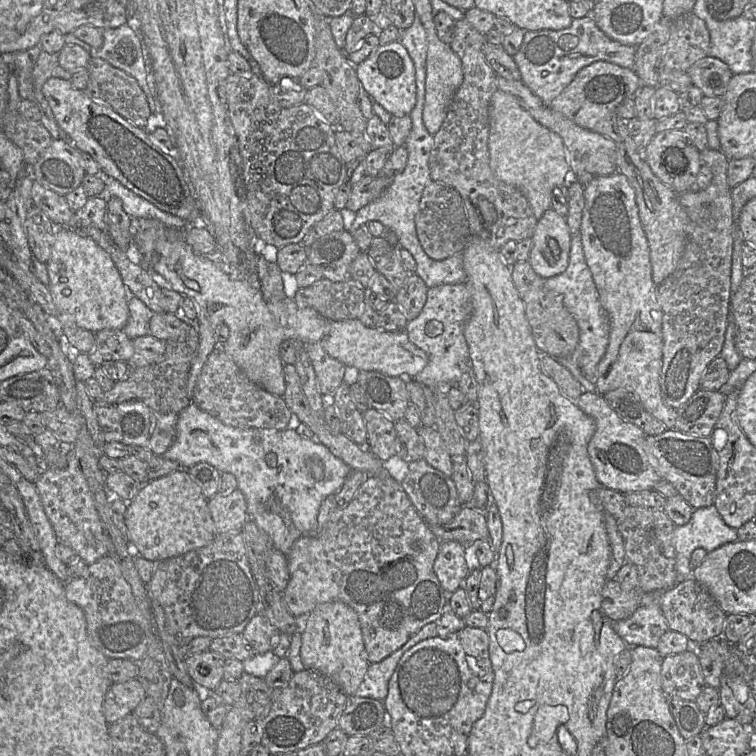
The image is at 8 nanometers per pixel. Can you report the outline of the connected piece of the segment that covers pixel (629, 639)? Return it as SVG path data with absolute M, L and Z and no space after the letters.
M646 592L641 605L627 619L613 621L612 627L629 647L645 646L656 648L660 637L669 629L660 607L661 592Z

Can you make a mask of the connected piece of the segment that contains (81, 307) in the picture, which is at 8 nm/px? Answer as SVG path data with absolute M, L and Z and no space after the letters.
M67 227L56 228L56 238L46 263L49 277L47 288L61 314L70 317L79 328L96 333L100 330L122 330L129 318L127 288L111 256L92 238Z

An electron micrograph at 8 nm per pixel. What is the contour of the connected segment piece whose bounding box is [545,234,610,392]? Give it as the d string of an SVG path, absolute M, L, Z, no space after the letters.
M579 234L572 235L569 263L566 270L559 275L545 279L545 281L548 289L562 297L564 306L575 318L579 328L579 342L573 353L567 357L553 358L572 373L584 391L592 392L593 386L589 385L581 376L584 375L590 382L596 383L598 364L603 358L609 343L610 323L602 307L600 294L592 272L587 265Z

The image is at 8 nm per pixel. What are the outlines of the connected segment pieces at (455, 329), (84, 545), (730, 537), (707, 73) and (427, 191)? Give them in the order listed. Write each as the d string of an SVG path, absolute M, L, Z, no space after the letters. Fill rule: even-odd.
M467 283L443 284L428 289L427 301L421 313L415 319L408 321L404 329L409 340L428 356L427 365L412 378L413 380L432 389L457 386L467 366L470 366L464 329L472 312L472 296ZM432 320L443 325L442 333L436 337L430 337L425 332L426 325Z
M73 448L68 454L66 468L47 468L43 470L34 484L40 495L45 514L60 543L71 547L87 565L107 555L107 537L103 523Z
M714 504L694 509L688 523L675 526L674 529L677 583L692 578L690 557L696 548L701 547L711 552L736 540L737 529L724 522Z
M708 55L696 61L687 70L687 74L704 96L721 98L733 75L726 63Z
M431 181L425 187L415 216L415 225L423 250L436 261L462 254L470 240L463 200L454 188L444 183Z

